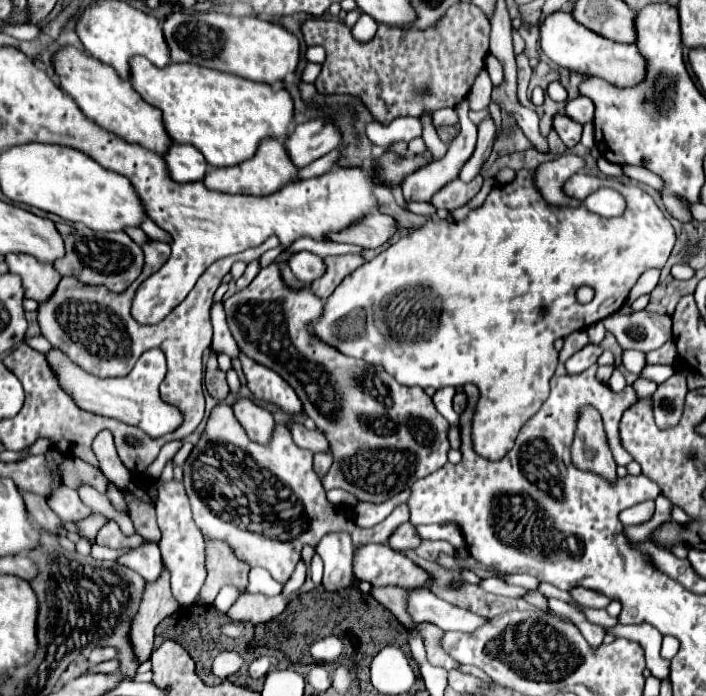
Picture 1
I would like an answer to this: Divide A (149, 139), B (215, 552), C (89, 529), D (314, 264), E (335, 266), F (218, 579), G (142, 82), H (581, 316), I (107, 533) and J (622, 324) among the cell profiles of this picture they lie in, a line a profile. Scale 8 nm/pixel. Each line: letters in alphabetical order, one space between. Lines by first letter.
A
B F
C
D
E
G
H
I
J

